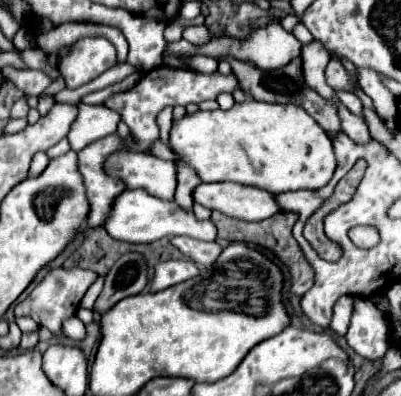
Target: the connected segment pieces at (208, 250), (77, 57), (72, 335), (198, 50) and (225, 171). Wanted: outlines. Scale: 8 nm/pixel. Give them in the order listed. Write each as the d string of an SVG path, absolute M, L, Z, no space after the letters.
M174 236L170 240L184 256L194 260L200 266L212 266L216 258L222 254L222 246L218 242L200 242L188 236Z
M100 36L80 38L74 42L72 52L62 58L60 72L64 74L68 88L78 88L114 66L114 62L118 62L118 56L110 40Z
M76 316L64 321L62 329L65 336L77 342L82 341L86 336L85 325Z
M273 22L265 27L256 29L246 40L234 40L234 38L222 38L220 44L202 44L202 46L193 46L183 38L177 42L167 43L163 56L168 54L203 54L204 56L216 56L216 52L224 54L234 54L240 56L240 60L252 60L254 64L260 64L260 68L280 68L294 60L300 54L302 44L286 32L279 22Z
M248 98L244 102L236 102L230 110L218 108L184 114L172 122L168 146L176 154L176 162L190 166L202 182L236 182L242 186L262 188L272 194L322 188L332 178L336 168L336 158L328 134L298 104L272 104Z

